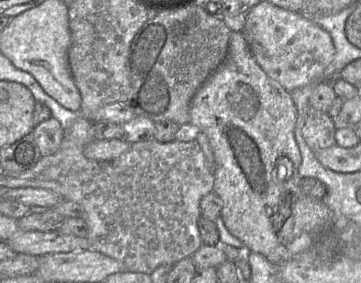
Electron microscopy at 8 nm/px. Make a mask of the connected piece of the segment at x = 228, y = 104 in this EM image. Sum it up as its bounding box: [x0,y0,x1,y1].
[189,31,335,265]

